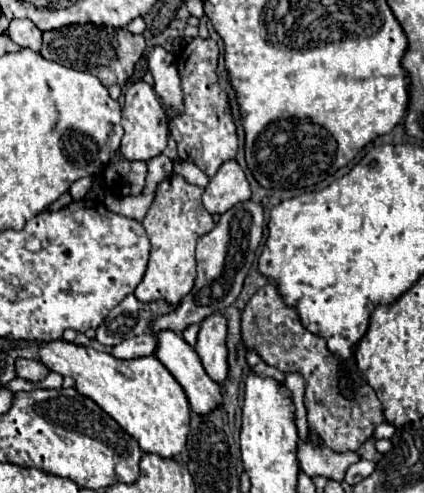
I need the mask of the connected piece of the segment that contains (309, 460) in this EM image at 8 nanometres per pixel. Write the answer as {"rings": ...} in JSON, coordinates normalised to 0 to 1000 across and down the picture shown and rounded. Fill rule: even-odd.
{"rings":[[[741,886],[703,895],[703,935],[726,968],[807,968],[797,951],[821,951],[821,935],[844,939],[849,923],[835,915],[821,915],[816,923],[788,923],[783,915],[769,915],[769,907],[759,907]]]}

